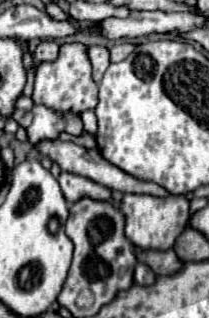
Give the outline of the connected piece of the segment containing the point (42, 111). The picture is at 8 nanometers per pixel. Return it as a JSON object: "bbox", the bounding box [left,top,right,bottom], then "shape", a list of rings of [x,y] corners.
{"bbox":[27,105,83,143],"shape":[[[35,105],[32,109],[33,121],[27,129],[29,141],[35,143],[39,139],[57,139],[59,131],[69,131],[73,135],[83,133],[83,123],[71,113],[55,113],[44,105]]]}

